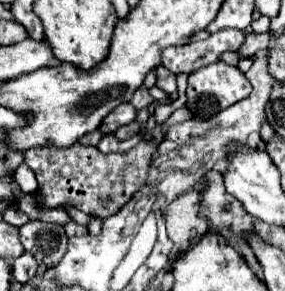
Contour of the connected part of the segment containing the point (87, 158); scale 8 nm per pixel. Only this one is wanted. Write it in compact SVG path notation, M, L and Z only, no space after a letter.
M139 141L139 145L127 153L101 153L97 147L85 147L81 143L65 147L65 151L57 151L57 147L35 147L33 151L25 151L25 165L35 173L39 181L41 201L47 207L71 205L85 211L87 215L105 219L115 211L119 211L133 197L133 191L139 191L145 185L149 171L149 157L153 155L153 149L157 149L157 145L147 145L145 141Z

